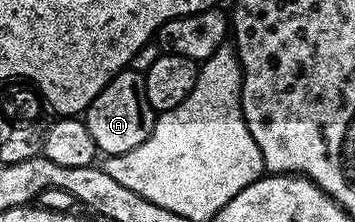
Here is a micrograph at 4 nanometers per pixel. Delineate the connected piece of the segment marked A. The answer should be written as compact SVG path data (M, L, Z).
M125 68L115 74L98 92L98 96L89 104L82 115L86 128L90 128L90 136L94 136L94 144L101 155L125 154L130 148L138 148L156 123L157 111L153 110L150 100L146 100L146 84L144 75L134 69Z

